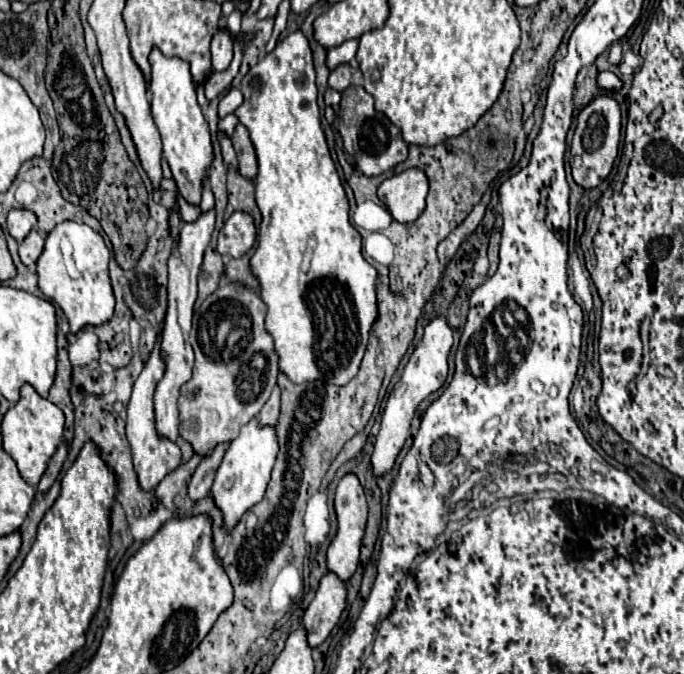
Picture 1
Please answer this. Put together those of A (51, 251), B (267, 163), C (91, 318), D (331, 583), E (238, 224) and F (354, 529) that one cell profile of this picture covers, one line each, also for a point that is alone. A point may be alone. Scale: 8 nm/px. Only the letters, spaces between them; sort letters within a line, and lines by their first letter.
A C
B
D
E
F

